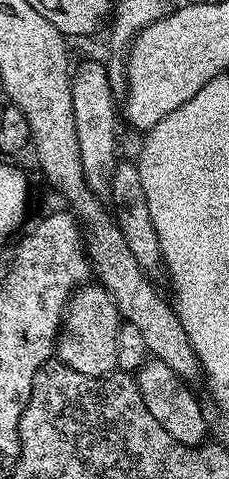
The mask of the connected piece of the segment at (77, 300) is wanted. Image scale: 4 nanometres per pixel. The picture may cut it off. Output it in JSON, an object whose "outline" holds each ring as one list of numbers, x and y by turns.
{"outline":[[89,282,75,289,68,299,64,319,60,321,60,335,56,338,55,355,70,366,70,370,78,370,78,374,107,376,117,371,116,348,121,325,120,312,112,295,99,283]]}

